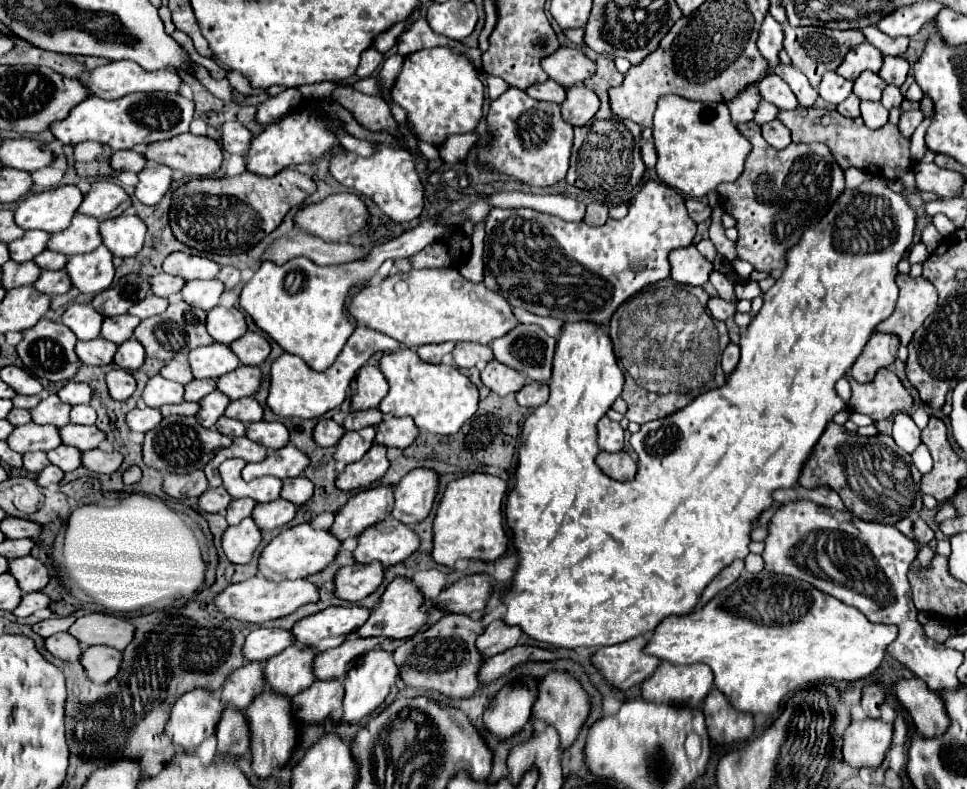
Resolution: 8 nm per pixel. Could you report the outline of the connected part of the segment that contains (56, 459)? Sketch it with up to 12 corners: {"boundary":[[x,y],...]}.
{"boundary":[[68,445],[48,451],[52,465],[62,471],[82,467],[82,451]]}

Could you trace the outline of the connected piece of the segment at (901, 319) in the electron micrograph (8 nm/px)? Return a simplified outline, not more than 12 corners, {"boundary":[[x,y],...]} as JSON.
{"boundary":[[898,275],[894,313],[876,327],[908,345],[936,309],[936,287],[924,277]]}

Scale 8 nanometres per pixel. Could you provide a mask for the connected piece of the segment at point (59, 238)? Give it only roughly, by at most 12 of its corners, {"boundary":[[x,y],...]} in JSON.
{"boundary":[[76,213],[48,249],[72,257],[102,245],[100,221]]}

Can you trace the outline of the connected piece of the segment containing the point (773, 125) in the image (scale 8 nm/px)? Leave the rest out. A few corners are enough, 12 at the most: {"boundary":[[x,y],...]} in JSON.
{"boundary":[[782,121],[762,125],[764,139],[774,149],[788,147],[790,131]]}

